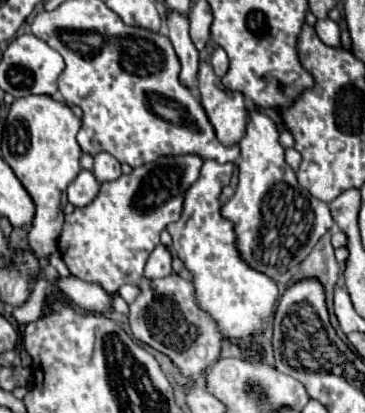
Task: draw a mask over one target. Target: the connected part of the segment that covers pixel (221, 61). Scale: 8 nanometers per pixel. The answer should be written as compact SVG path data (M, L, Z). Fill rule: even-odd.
M215 48L215 52L211 54L211 66L213 66L213 70L215 70L215 74L221 78L225 72L227 72L227 68L229 68L229 58L227 58L227 54L225 54L225 50L223 48Z

